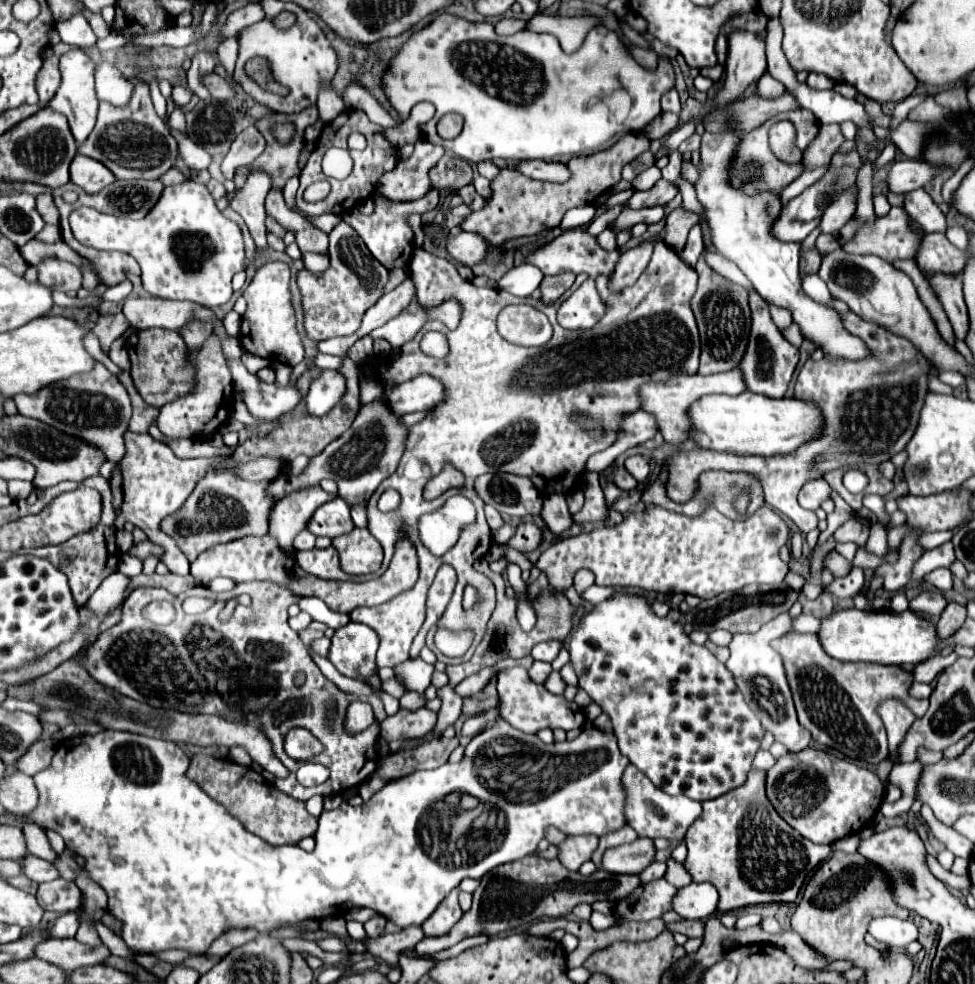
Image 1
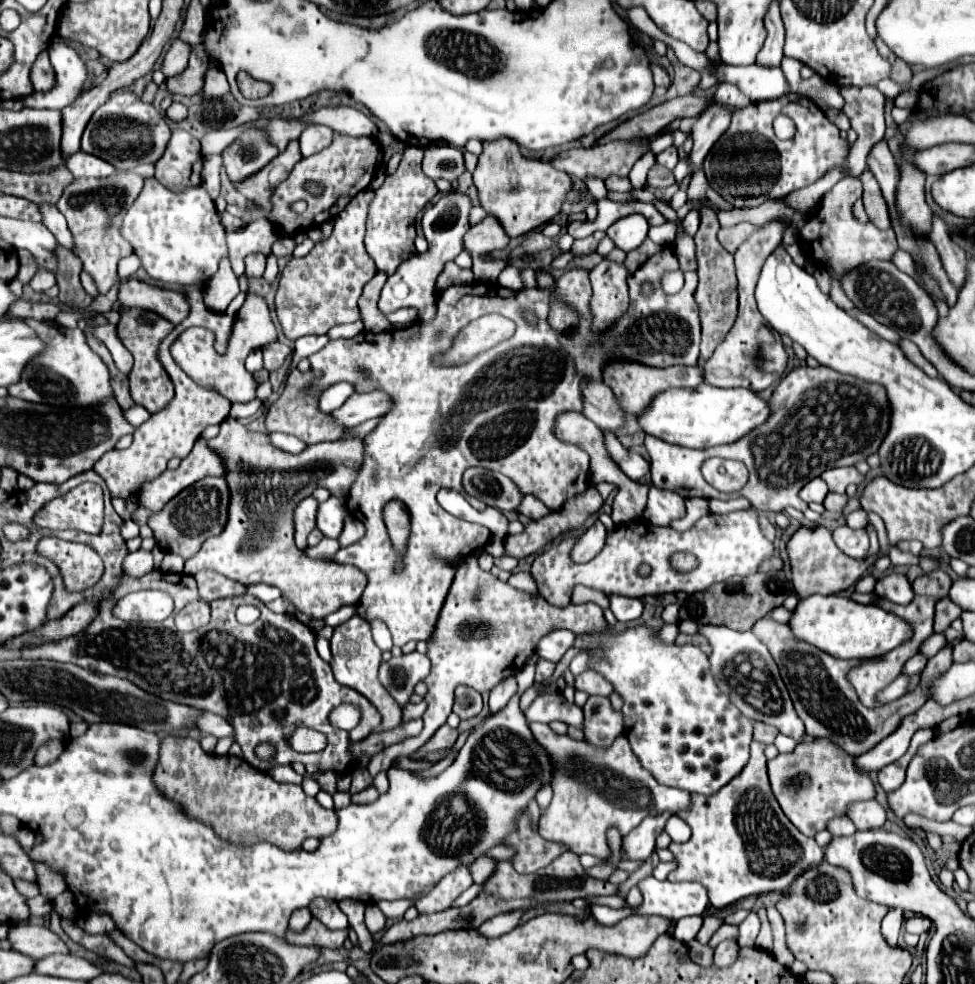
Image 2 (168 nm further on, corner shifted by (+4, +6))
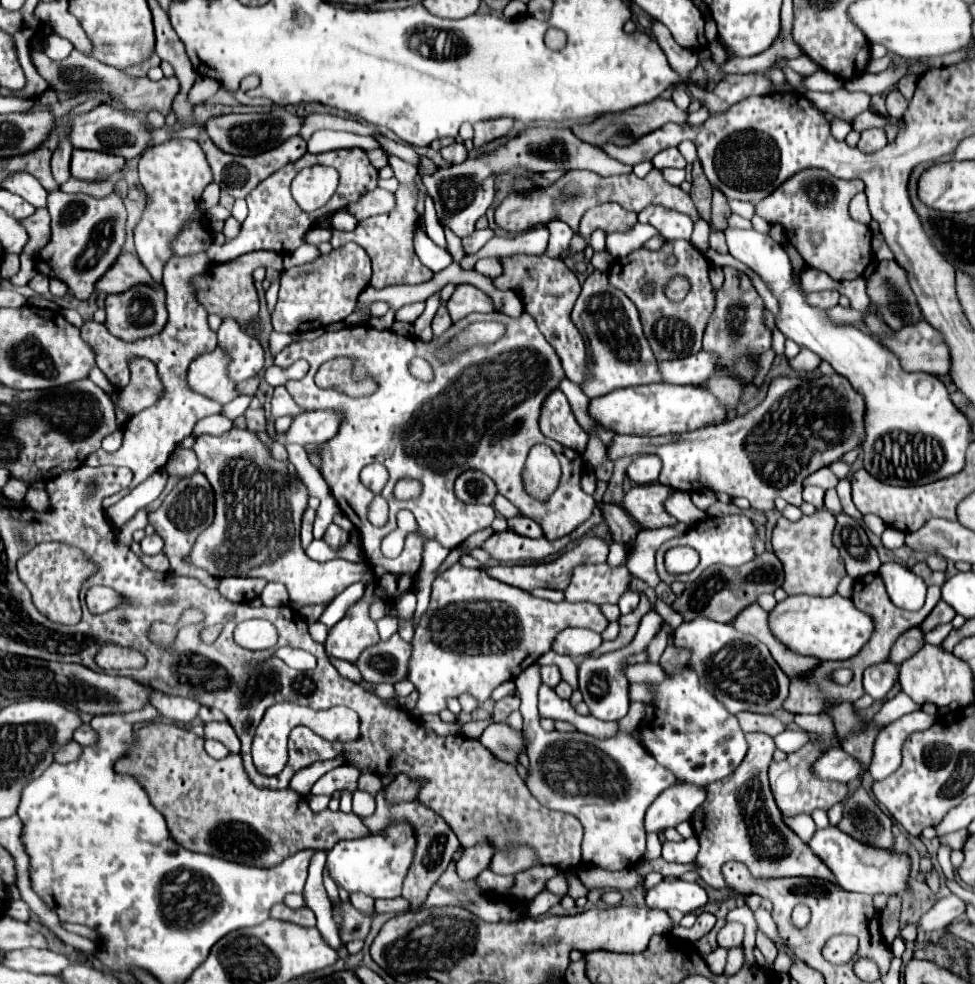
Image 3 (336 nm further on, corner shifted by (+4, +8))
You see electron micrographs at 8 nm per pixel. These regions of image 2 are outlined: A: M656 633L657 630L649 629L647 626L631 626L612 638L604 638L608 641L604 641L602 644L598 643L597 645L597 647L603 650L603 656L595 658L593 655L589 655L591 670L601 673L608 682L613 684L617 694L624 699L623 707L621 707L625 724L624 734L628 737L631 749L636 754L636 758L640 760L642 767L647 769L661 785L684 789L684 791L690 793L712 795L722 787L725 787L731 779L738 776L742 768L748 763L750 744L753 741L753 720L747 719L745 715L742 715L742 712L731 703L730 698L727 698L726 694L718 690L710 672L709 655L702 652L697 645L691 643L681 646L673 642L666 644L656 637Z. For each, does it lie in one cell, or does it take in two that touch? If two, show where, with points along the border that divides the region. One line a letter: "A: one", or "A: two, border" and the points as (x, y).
A: one

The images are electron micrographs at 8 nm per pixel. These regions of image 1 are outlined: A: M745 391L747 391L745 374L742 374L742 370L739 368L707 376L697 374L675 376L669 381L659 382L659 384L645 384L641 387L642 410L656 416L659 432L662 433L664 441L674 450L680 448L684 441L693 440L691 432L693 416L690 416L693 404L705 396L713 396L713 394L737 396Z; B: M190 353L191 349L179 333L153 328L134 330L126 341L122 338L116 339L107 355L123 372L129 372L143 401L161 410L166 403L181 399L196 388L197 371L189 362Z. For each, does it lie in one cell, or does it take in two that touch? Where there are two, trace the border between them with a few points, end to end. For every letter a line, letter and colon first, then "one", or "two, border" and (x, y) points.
A: one
B: two, border (126, 341), (124, 347), (130, 364), (129, 371)

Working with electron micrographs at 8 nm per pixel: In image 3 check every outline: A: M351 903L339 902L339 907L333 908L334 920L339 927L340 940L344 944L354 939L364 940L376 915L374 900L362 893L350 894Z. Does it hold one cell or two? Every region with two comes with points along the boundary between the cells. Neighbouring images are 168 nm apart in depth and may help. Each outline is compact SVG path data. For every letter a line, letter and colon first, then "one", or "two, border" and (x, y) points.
A: two, border (350, 904), (361, 912), (371, 920)

